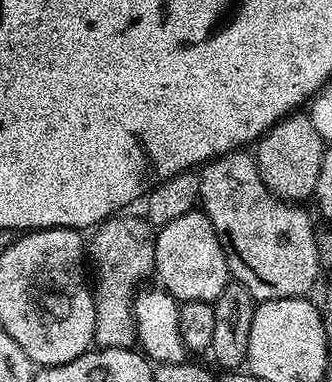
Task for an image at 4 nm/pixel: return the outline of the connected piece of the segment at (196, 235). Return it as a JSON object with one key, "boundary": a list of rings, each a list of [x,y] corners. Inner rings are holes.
{"boundary":[[[201,208],[188,211],[188,215],[180,215],[180,219],[172,219],[172,223],[161,226],[154,239],[154,273],[159,277],[161,286],[179,303],[183,301],[213,301],[220,291],[230,284],[230,268],[226,262],[226,252],[222,240],[218,238],[216,227],[212,227],[212,219],[203,213]]]}

